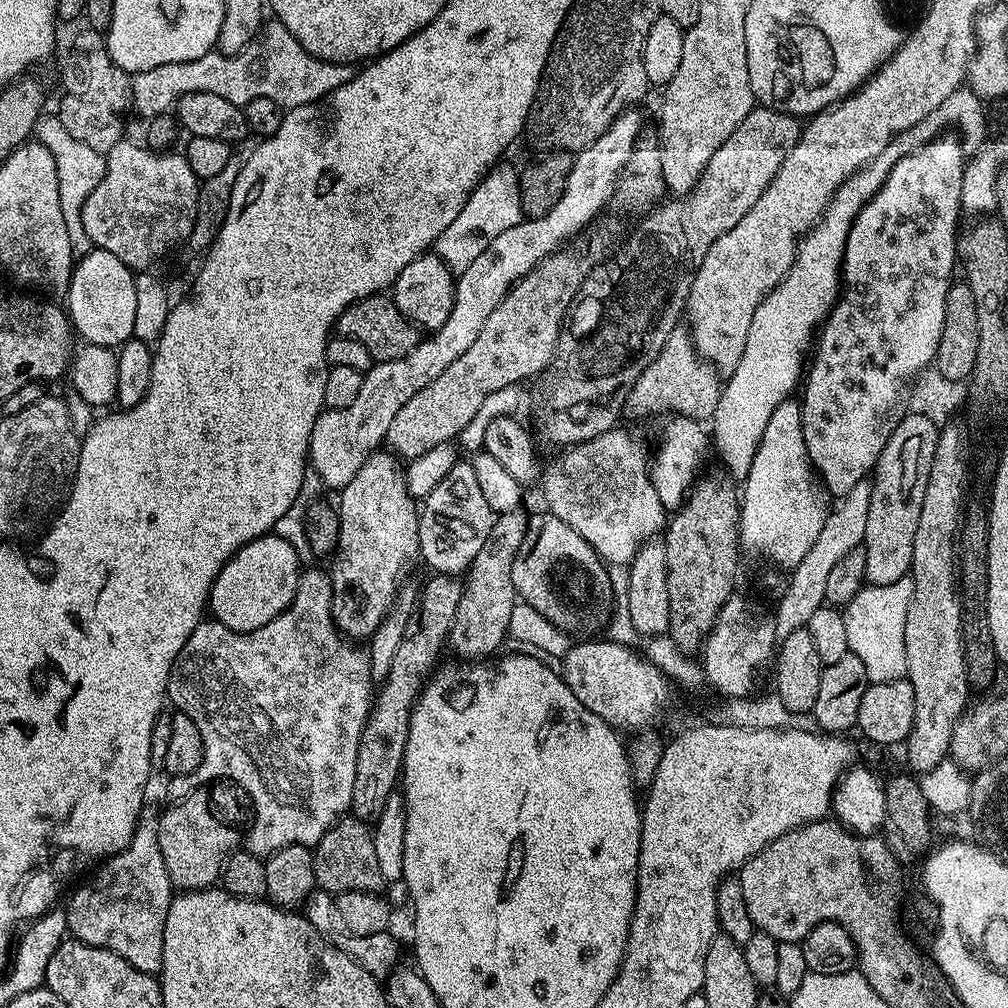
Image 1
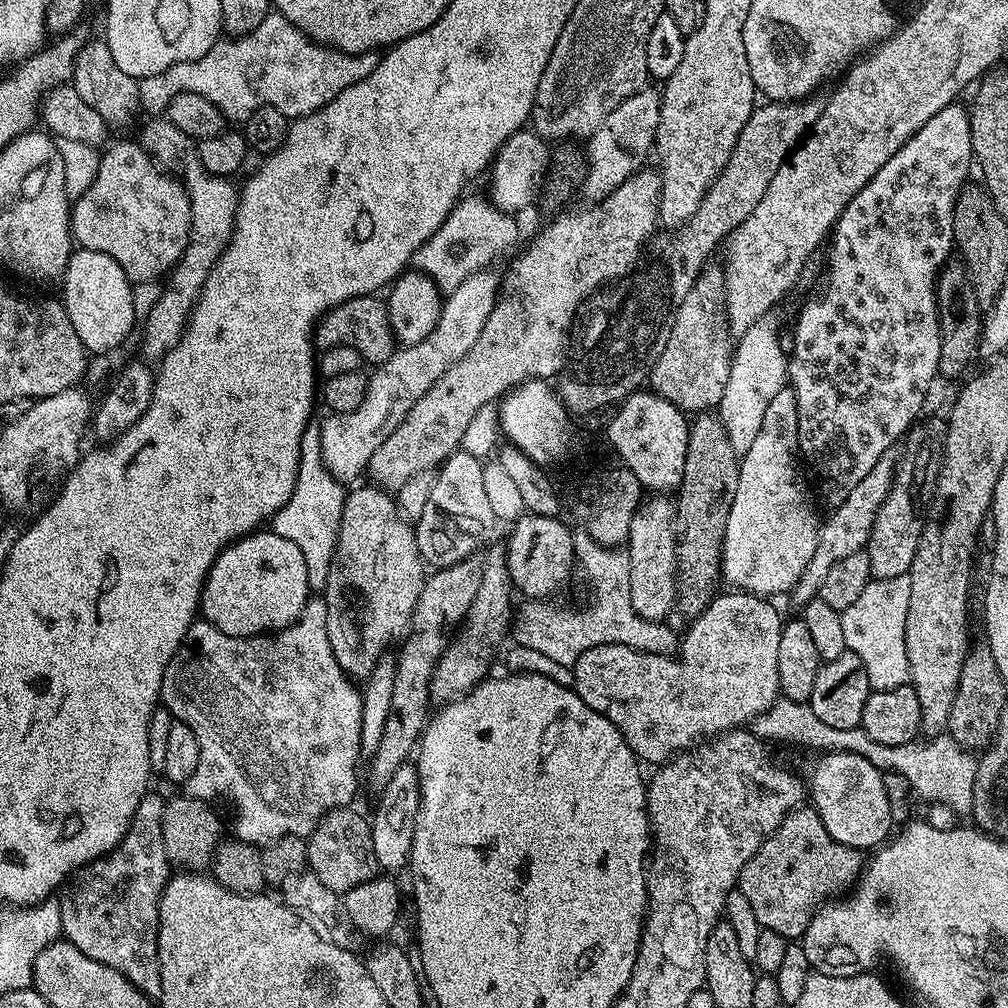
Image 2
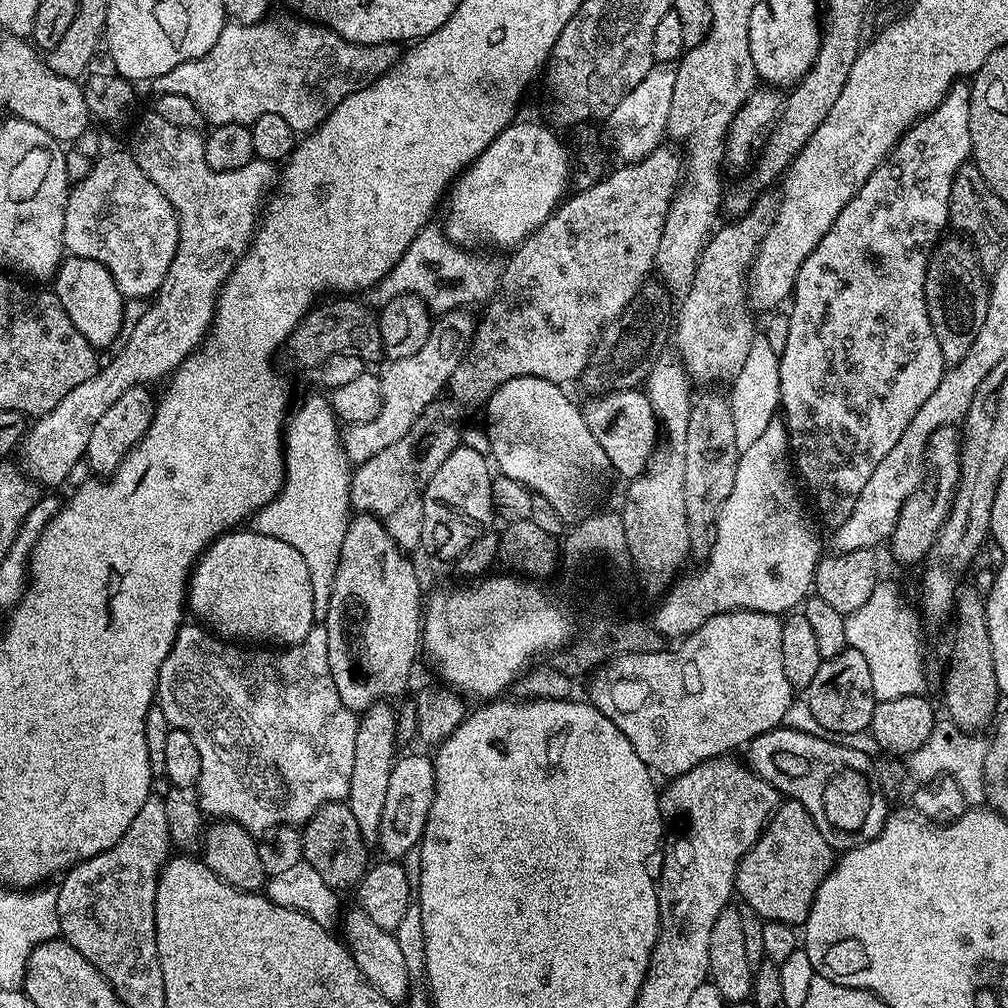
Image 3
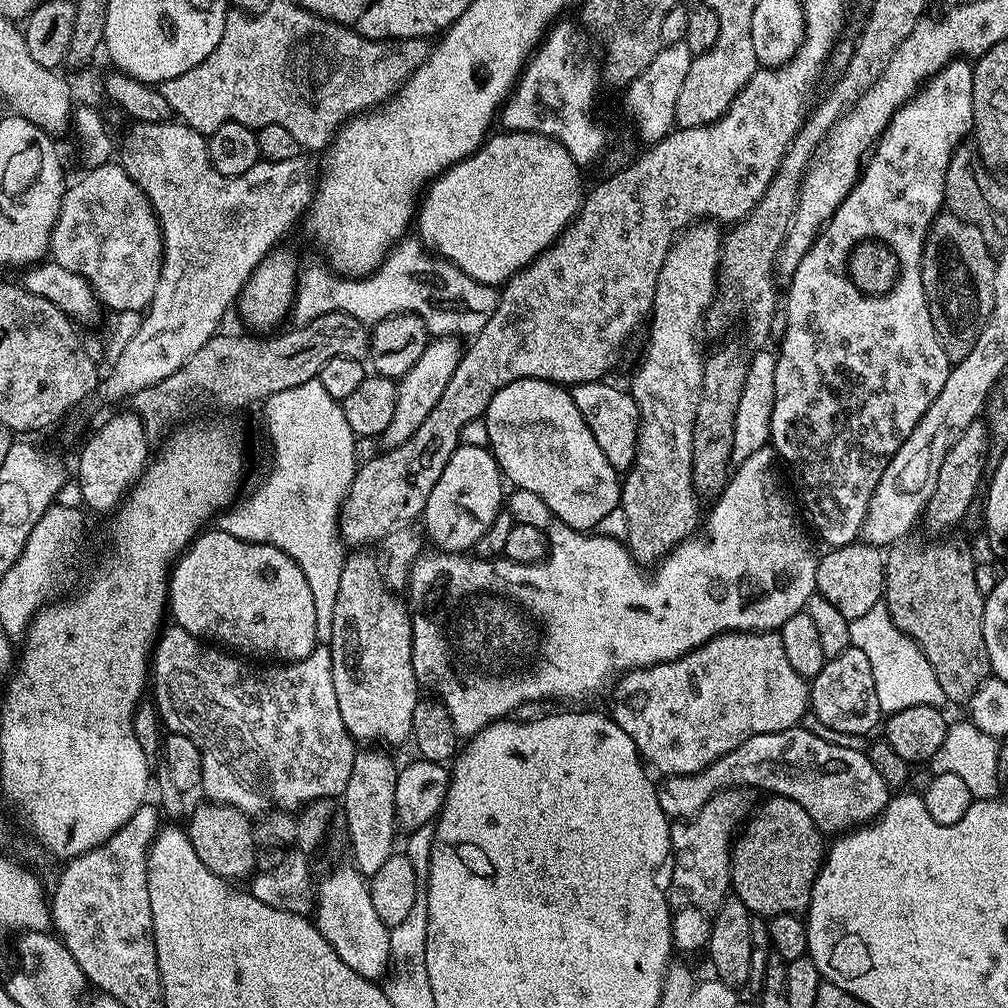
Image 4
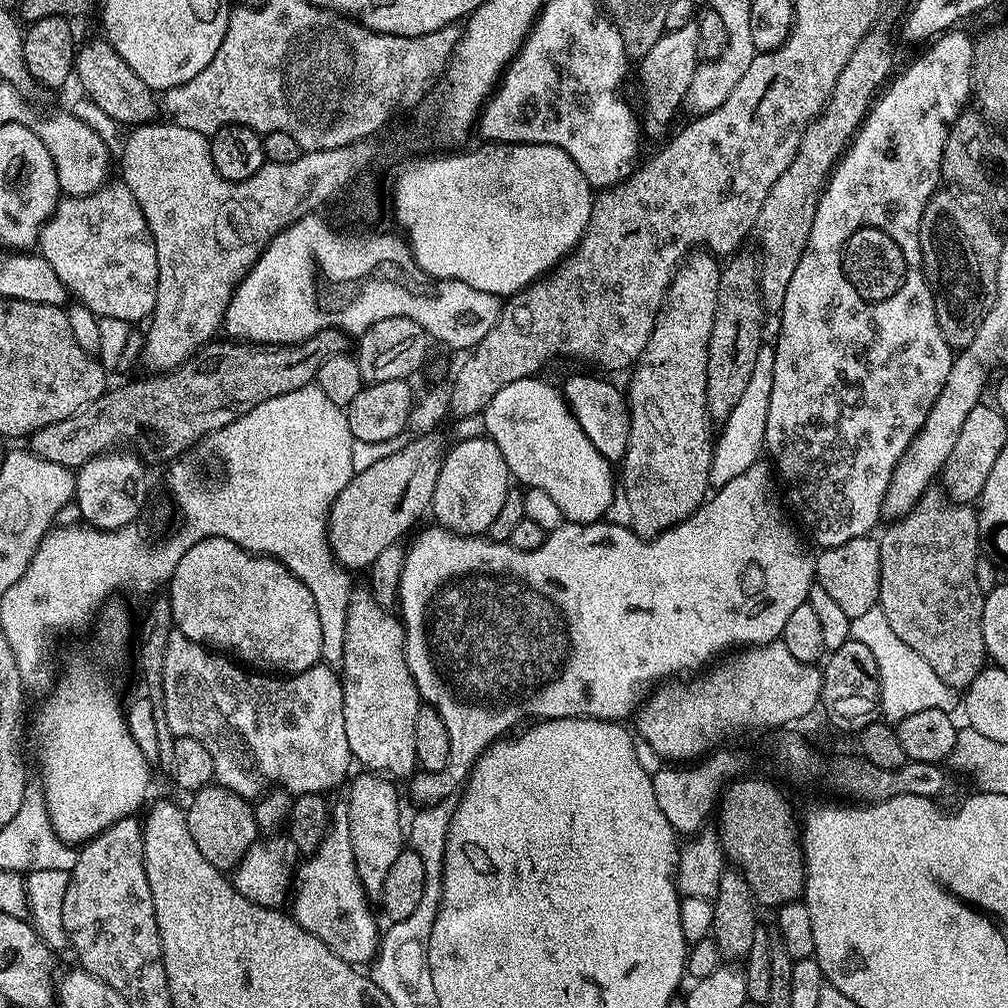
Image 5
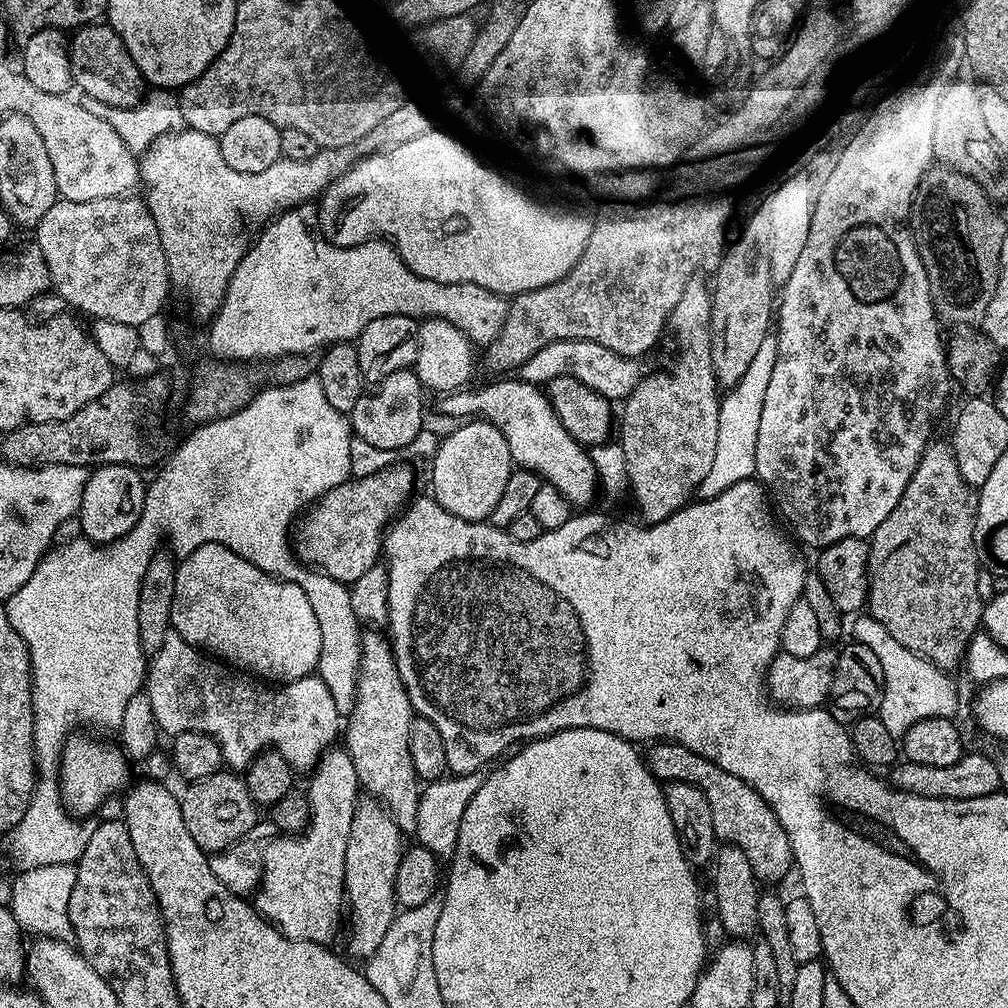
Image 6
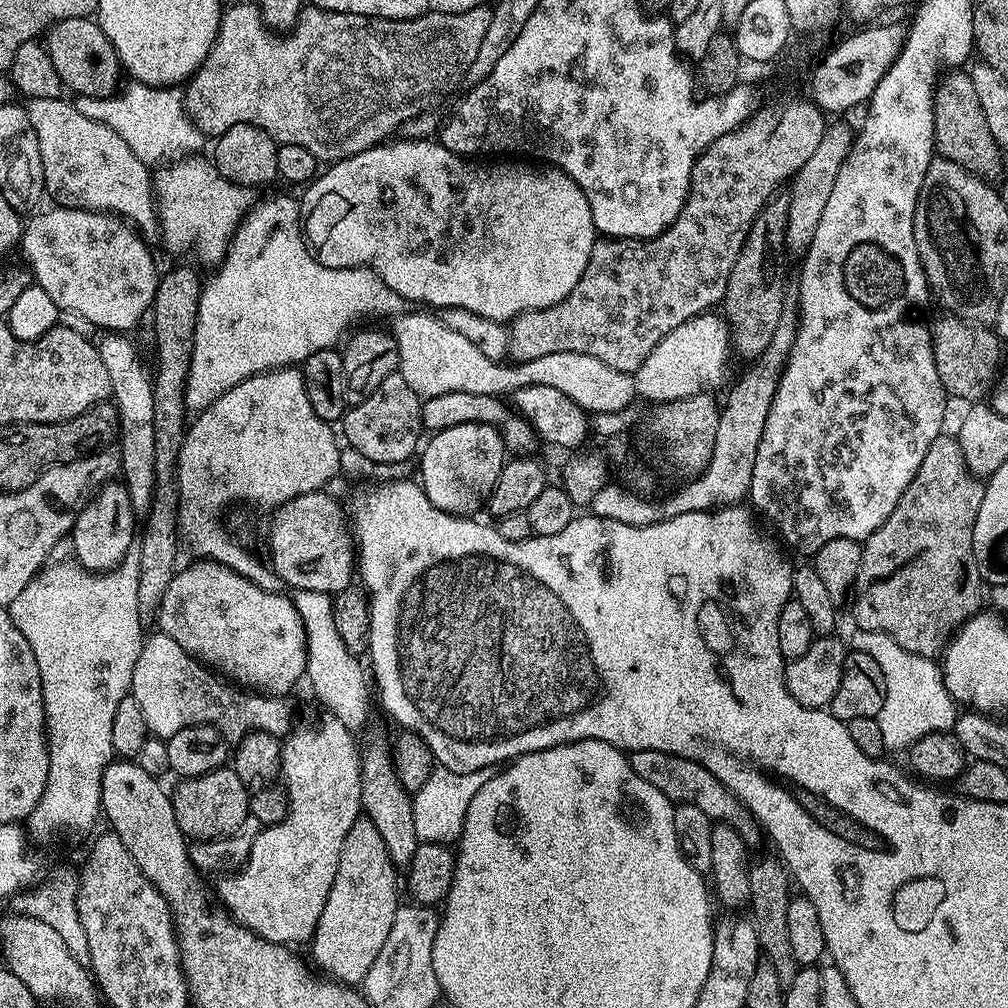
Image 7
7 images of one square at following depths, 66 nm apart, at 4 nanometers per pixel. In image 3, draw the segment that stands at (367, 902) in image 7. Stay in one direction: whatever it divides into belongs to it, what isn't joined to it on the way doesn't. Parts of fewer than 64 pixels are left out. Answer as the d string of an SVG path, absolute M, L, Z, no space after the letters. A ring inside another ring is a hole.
M377 702L365 708L359 717L354 738L354 774L350 774L350 790L346 801L350 814L358 822L365 842L376 842L379 838L379 822L385 805L386 788L390 772L398 759L396 752L396 712L391 703Z

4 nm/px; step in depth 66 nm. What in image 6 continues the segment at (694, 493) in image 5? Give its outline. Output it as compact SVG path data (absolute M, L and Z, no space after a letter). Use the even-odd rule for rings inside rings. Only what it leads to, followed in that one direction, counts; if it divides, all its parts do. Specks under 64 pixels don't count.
M695 288L685 295L683 303L672 313L670 328L671 331L676 331L676 344L680 347L672 372L660 372L649 380L641 379L628 399L623 401L624 417L621 420L619 417L618 420L618 443L626 458L630 496L631 499L636 499L636 508L641 516L639 519L645 525L657 524L670 518L697 495L700 484L714 462L718 446L718 414L722 396L712 369L714 336L711 331L708 333L708 324L713 323L712 297L707 291L704 293L702 289Z

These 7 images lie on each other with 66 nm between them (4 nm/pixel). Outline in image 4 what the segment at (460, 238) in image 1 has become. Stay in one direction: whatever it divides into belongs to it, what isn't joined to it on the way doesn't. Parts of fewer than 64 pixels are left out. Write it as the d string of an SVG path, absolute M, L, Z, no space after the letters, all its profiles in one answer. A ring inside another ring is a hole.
M405 238L385 256L380 267L375 272L369 272L367 276L342 276L339 272L333 272L327 263L308 264L299 269L296 277L296 299L292 302L291 319L297 325L310 322L322 314L331 312L345 312L354 318L358 318L365 326L374 326L379 320L385 320L387 316L396 316L399 312L413 312L420 316L433 337L455 336L457 338L471 338L477 336L490 322L494 310L500 301L500 292L493 285L480 284L470 274L466 274L458 266L451 264L449 260L437 258L431 251L425 249L419 239Z

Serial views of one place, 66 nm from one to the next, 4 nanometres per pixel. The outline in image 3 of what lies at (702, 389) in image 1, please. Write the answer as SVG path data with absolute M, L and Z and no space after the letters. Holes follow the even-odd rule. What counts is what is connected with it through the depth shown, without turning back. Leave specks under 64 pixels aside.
M768 194L761 195L745 216L733 219L728 222L732 224L726 225L725 228L717 227L708 243L704 245L694 282L683 295L684 302L680 306L680 314L674 318L674 344L676 340L676 348L680 351L678 359L697 385L711 385L708 384L711 380L731 381L738 374L738 370L742 370L742 362L746 362L746 354L757 335L756 324L752 321L754 312L746 295L746 277L748 269L752 266L752 259L756 257L756 250L776 216L776 206L777 201L773 197L771 200Z

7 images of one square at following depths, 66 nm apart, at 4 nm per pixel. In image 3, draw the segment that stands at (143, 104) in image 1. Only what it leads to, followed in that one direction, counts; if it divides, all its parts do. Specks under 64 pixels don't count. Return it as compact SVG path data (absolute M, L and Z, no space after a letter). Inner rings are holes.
M269 14L264 19L259 20L257 24L225 23L222 34L218 34L218 42L214 42L214 46L210 46L210 50L206 55L202 58L182 62L182 66L174 66L174 70L170 70L170 74L162 74L156 80L151 81L150 88L153 88L153 93L162 96L166 94L182 94L182 98L190 98L190 102L194 102L194 106L198 106L198 110L204 115L205 121L212 126L218 124L246 124L251 126L255 120L262 118L262 114L282 114L282 119L285 122L290 122L290 126L296 133L307 134L315 130L331 114L334 106L338 106L338 102L342 102L342 98L354 94L358 89L363 88L365 84L375 80L377 76L381 76L383 72L393 68L402 55L401 49L396 44L355 44L346 38L342 38L324 24L313 24L312 21L295 14L287 15L275 16L275 14Z

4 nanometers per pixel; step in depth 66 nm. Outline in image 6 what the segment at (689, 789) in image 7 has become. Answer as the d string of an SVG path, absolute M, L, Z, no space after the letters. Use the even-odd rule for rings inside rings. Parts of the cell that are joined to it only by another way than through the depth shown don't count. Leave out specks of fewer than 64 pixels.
M656 742L646 752L646 763L652 775L661 782L673 784L686 782L693 784L706 798L712 815L712 829L725 844L736 844L738 850L750 858L750 866L754 866L757 881L772 886L793 867L790 842L786 838L786 830L778 822L774 810L764 801L762 794L754 790L742 778L734 778L734 774L726 774L717 764L711 764L706 758L694 754L686 746L671 742Z

